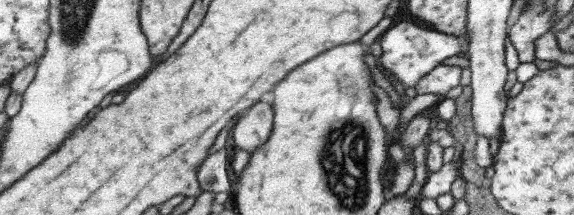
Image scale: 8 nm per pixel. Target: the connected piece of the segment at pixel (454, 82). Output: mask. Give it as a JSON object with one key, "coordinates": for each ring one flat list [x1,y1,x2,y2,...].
{"coordinates":[[439,64,430,73,418,80,414,91,416,91,416,95,424,95,424,93,444,95,450,89,461,84,461,77,462,68,459,66]]}

